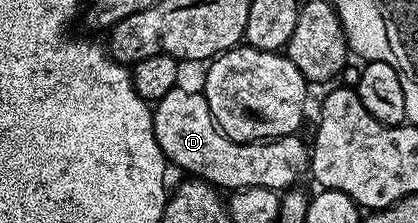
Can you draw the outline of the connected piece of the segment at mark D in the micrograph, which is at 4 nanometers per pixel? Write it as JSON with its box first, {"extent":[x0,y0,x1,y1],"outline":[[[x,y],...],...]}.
{"extent":[152,86,310,190],"outline":[[[178,86],[166,94],[166,98],[155,101],[152,108],[152,129],[154,138],[158,138],[158,146],[162,150],[165,161],[182,171],[188,172],[189,177],[199,178],[217,189],[239,190],[242,188],[271,188],[273,190],[287,190],[301,183],[310,168],[310,148],[299,139],[299,135],[280,136],[276,140],[261,140],[250,144],[243,144],[232,140],[226,133],[221,132],[210,114],[210,106],[206,102],[203,91],[187,92],[184,86]]]}

